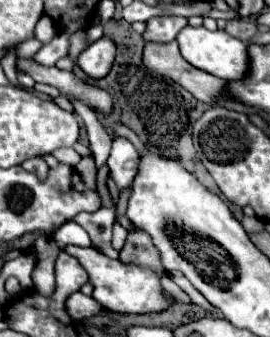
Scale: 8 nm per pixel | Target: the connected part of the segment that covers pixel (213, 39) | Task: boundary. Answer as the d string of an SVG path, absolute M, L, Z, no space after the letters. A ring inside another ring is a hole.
M185 25L177 35L177 43L179 43L179 51L185 57L185 61L189 61L193 67L207 71L219 79L225 79L225 81L241 79L247 73L247 43L231 37L223 29L209 31L205 27Z

